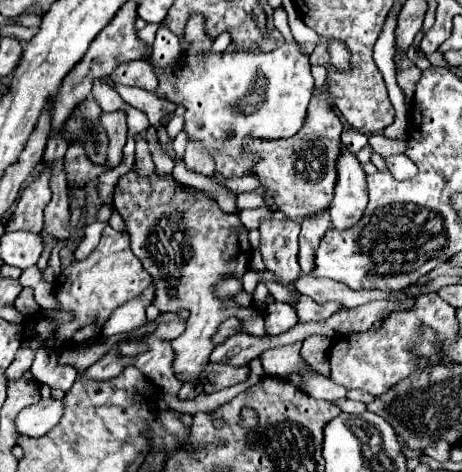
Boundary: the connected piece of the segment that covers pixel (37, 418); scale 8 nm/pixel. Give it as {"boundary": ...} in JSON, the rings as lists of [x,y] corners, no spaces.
{"boundary":[[[45,398],[17,416],[17,434],[27,436],[27,438],[41,438],[45,436],[63,416],[63,400],[53,400]]]}

